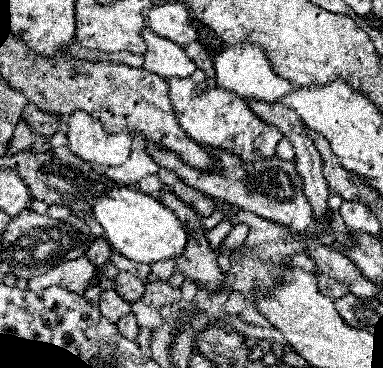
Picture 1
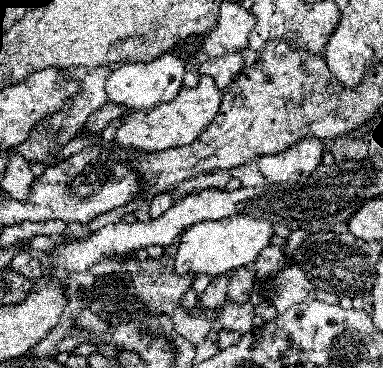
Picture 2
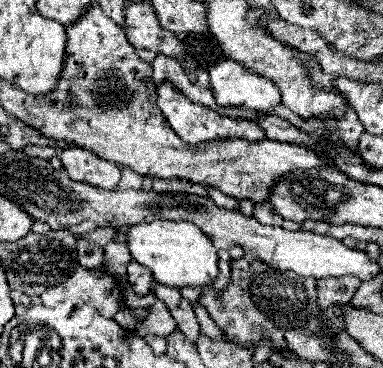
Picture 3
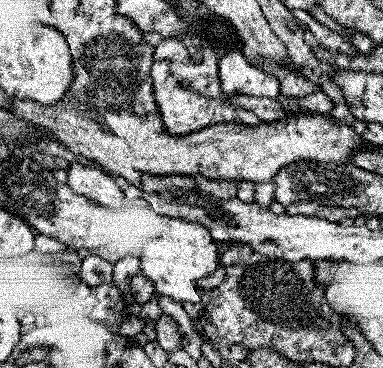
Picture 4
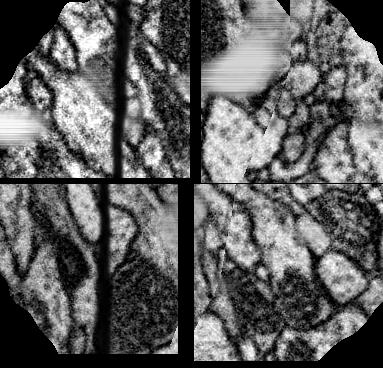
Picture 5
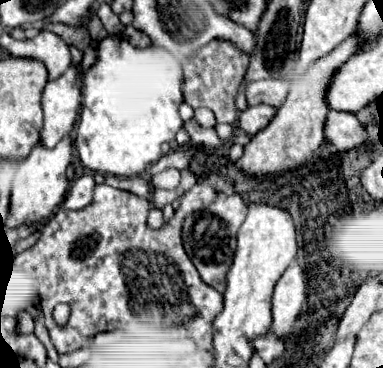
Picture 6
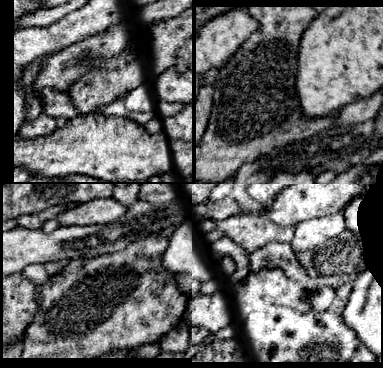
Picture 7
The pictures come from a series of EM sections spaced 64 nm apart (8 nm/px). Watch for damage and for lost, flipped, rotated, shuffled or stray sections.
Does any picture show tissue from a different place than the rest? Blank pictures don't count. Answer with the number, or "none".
6

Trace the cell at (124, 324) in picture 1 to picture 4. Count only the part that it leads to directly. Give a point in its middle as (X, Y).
(159, 358)

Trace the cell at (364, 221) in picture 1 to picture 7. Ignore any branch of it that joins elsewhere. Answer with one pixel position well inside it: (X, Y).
(44, 124)

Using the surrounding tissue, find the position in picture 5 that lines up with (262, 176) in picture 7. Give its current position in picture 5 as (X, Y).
(215, 267)

